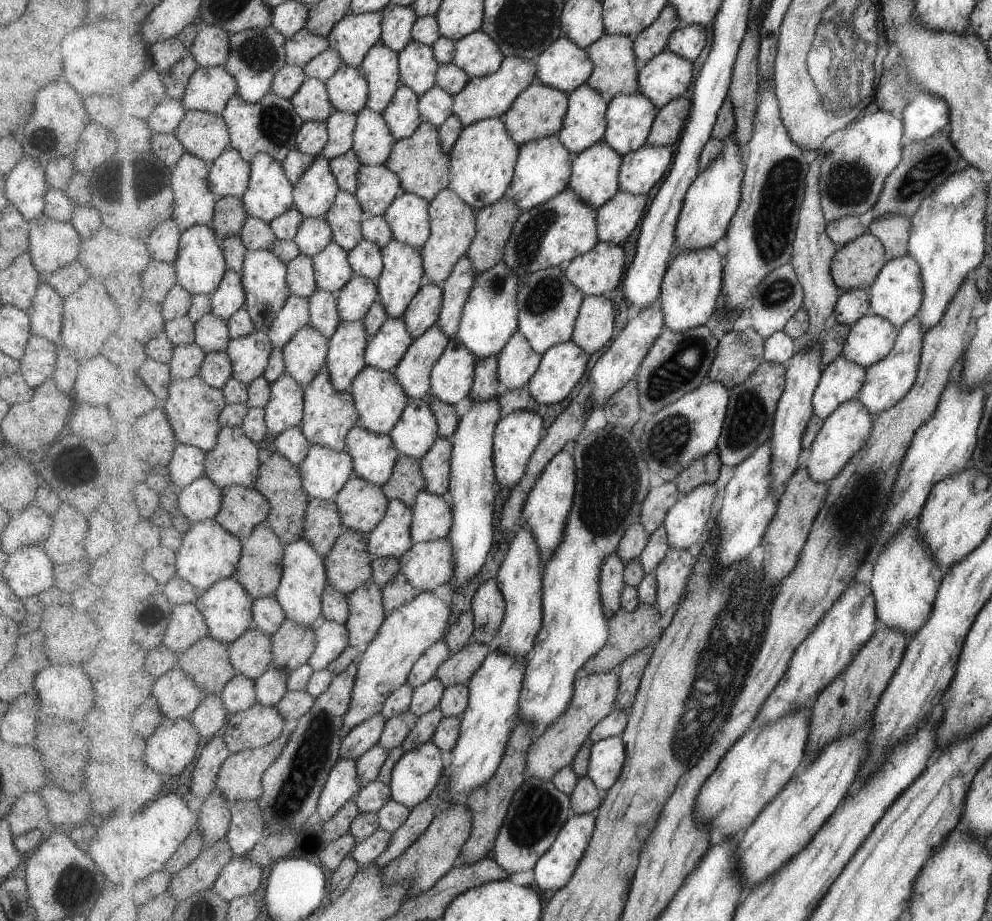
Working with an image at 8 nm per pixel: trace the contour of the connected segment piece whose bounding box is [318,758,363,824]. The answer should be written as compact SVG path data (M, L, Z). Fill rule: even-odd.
M340 758L318 802L318 816L323 824L331 820L349 801L355 800L362 787L358 777L358 761Z

